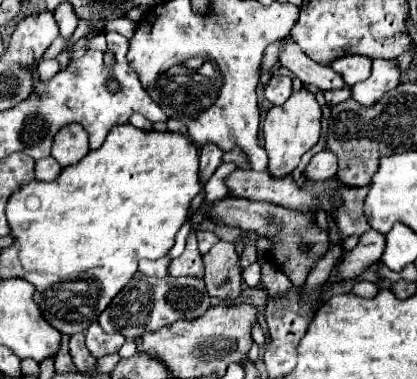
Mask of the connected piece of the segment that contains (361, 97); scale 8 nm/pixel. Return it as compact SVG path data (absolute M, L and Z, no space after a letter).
M374 60L372 76L352 86L352 98L358 104L372 106L390 90L394 90L398 82L400 82L400 70L396 66L396 60Z

